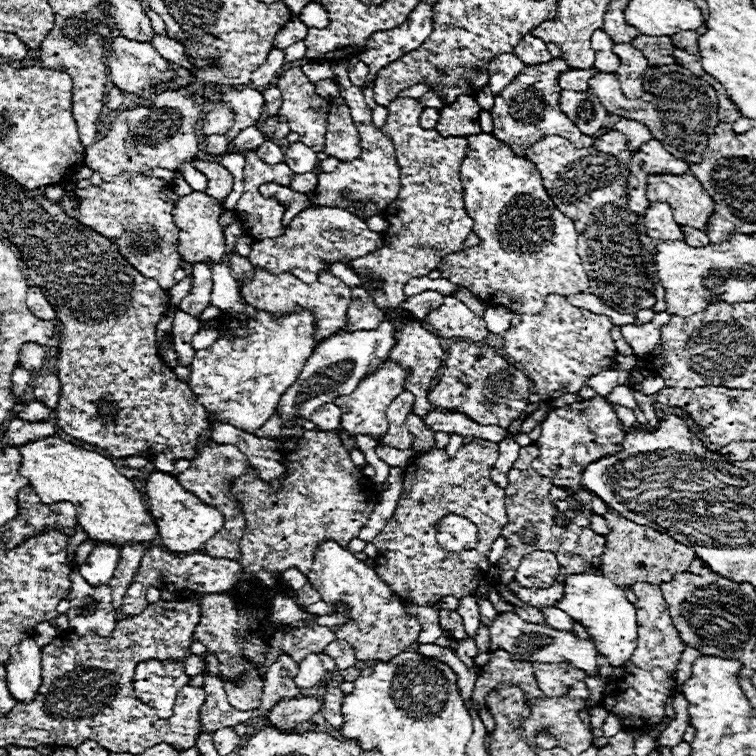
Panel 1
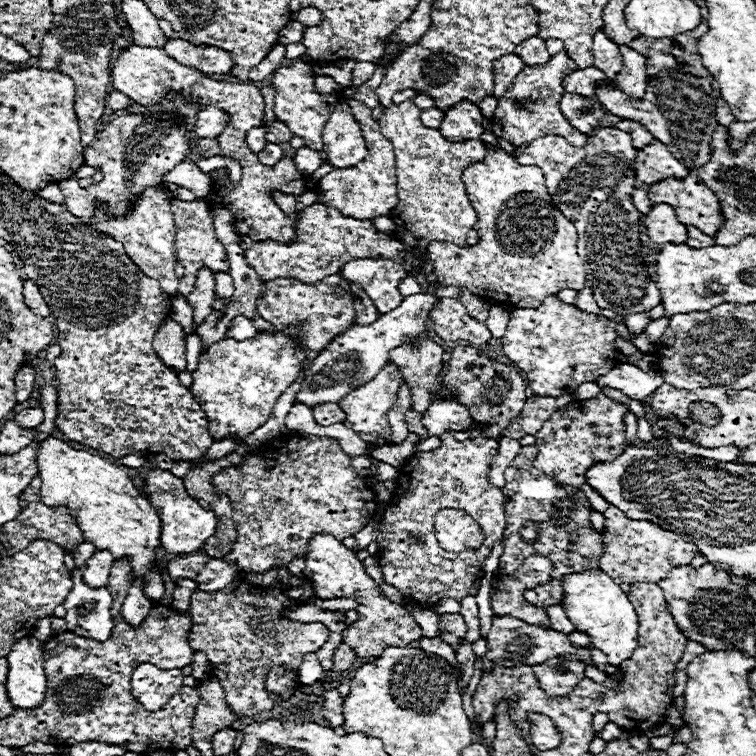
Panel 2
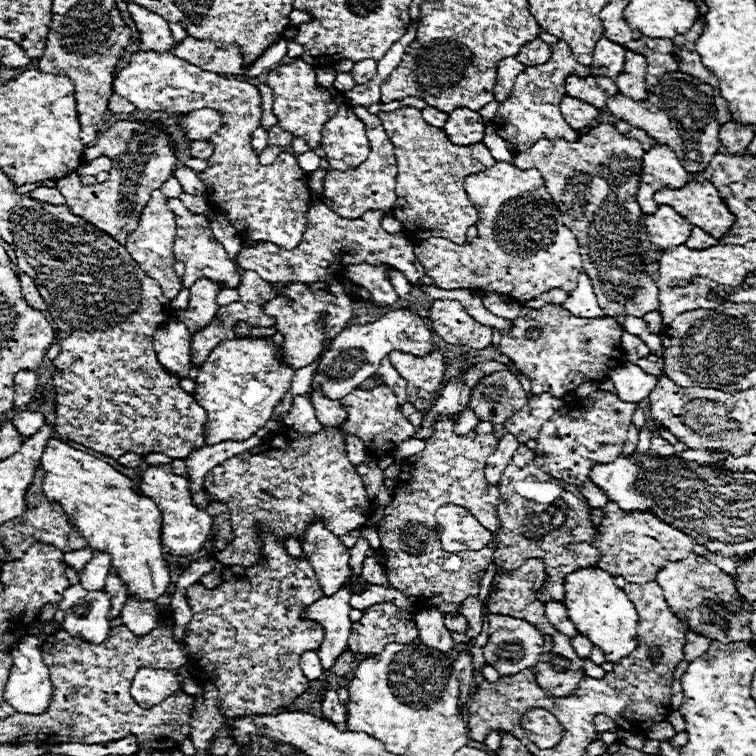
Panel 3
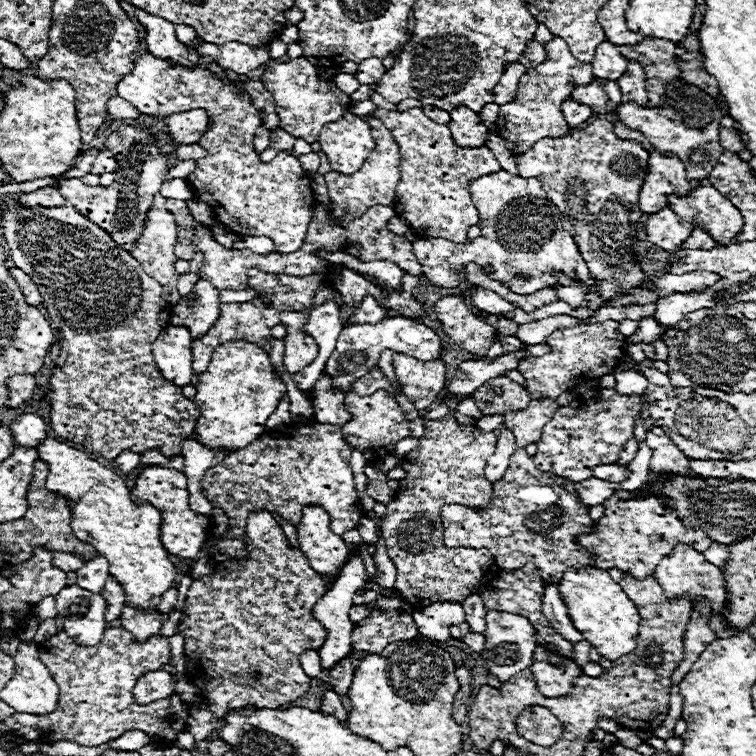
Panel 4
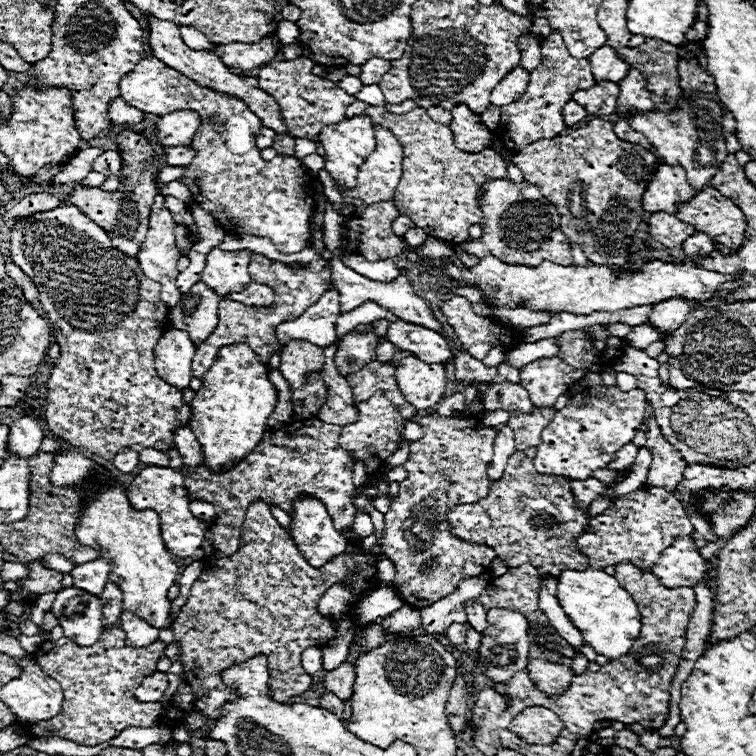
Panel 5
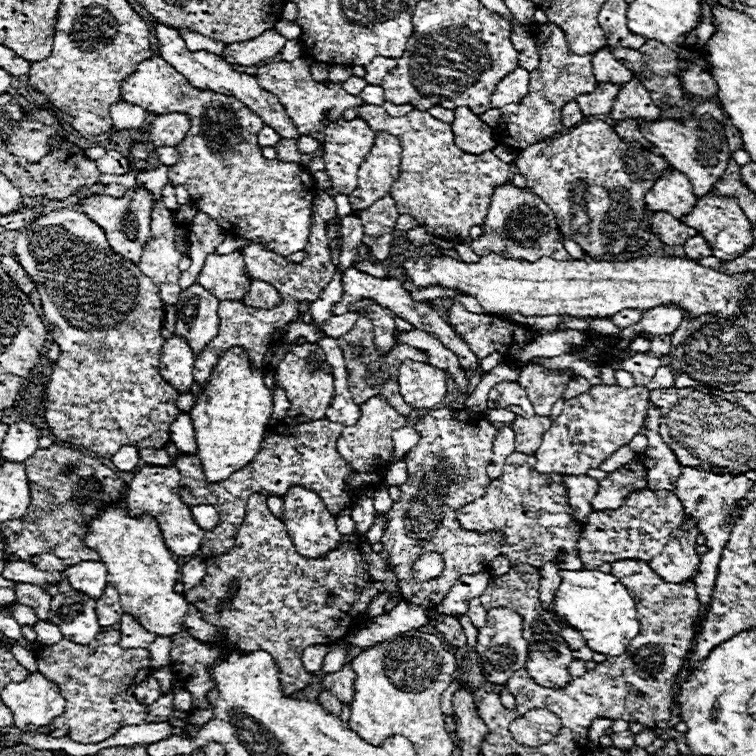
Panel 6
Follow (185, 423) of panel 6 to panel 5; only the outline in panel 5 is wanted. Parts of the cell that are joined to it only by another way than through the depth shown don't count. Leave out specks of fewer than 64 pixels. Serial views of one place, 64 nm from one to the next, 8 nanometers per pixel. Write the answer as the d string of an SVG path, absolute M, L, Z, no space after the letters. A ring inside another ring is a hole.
M180 428L180 432L176 432L176 448L180 450L180 454L184 458L184 466L188 470L196 470L198 466L204 464L202 448L190 428Z

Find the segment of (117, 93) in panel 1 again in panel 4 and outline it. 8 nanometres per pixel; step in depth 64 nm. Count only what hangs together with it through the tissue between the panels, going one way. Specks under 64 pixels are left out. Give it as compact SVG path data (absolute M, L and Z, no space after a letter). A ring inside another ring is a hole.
M112 96L112 100L108 102L108 114L112 118L138 118L140 116L140 112L132 108L132 104L128 104L120 96Z

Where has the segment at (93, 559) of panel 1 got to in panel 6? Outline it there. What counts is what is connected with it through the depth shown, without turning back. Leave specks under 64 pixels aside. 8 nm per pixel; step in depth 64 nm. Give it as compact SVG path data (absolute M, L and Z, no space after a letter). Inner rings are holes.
M80 562L64 570L64 576L70 580L72 588L92 596L94 600L98 600L106 590L106 574L108 570L104 562Z

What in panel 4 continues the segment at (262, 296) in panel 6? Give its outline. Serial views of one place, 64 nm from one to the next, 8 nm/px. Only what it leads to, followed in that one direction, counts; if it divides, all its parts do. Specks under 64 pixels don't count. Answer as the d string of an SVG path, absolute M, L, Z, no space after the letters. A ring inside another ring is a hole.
M222 290L220 292L220 302L244 302L244 300L252 300L254 292L252 290Z

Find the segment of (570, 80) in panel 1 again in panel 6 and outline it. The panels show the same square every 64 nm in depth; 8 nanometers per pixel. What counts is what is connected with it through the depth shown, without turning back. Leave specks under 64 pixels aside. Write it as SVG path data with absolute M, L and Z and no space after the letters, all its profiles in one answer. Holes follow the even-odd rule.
M600 82L596 92L588 94L578 94L576 102L580 104L580 110L584 116L596 116L596 114L610 114L612 112L612 102L618 96L620 86L618 84L608 84Z

